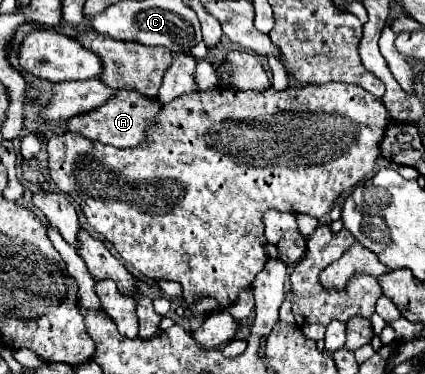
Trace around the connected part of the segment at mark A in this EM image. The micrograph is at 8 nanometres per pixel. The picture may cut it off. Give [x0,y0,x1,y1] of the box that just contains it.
[67,90,161,148]

